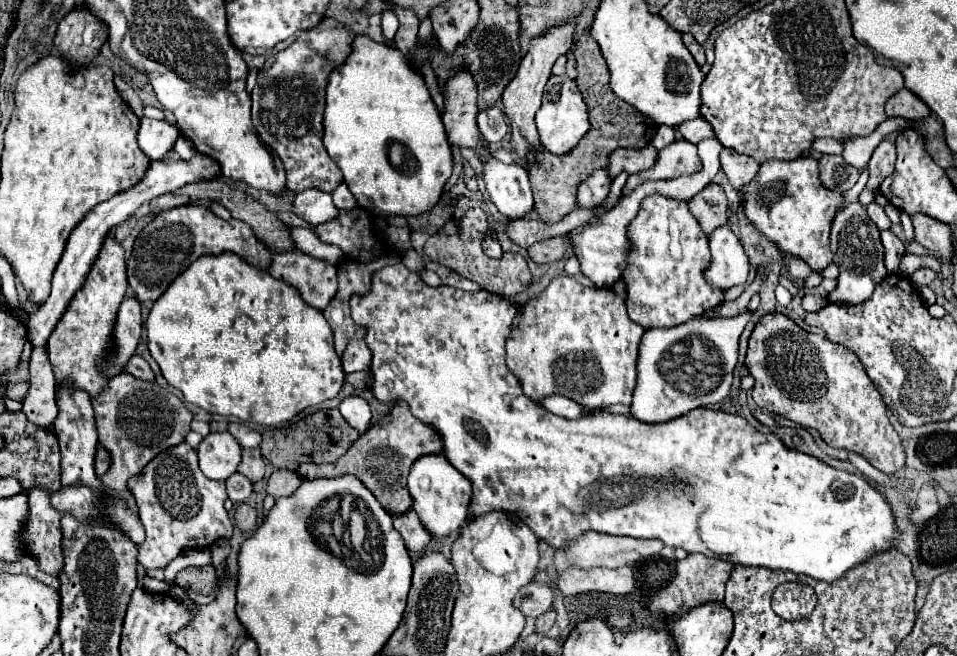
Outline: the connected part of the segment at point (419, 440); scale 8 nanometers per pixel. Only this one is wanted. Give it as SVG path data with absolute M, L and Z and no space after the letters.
M396 402L394 410L382 418L382 424L372 424L346 452L346 456L336 464L302 464L298 468L298 474L302 480L314 480L314 478L332 478L332 476L344 476L354 474L384 506L384 510L392 516L404 514L412 506L412 498L406 488L406 476L412 466L412 462L422 454L440 454L442 452L442 438L436 430L432 430L428 424L416 420L410 412L404 412L404 402Z

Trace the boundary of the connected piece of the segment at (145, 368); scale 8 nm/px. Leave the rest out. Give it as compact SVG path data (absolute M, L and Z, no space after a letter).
M134 354L134 356L128 360L126 370L128 370L134 378L140 378L140 380L146 380L146 382L156 380L156 378L154 378L154 372L152 372L152 368L150 368L150 364L148 364L142 356L138 356L138 354Z

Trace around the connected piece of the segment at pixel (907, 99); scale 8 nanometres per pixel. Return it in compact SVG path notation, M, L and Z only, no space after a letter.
M902 88L898 90L896 96L892 96L886 102L886 116L902 116L908 120L920 120L928 116L928 106L908 88Z

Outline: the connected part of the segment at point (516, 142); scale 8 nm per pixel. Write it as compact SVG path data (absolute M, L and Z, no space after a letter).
M570 20L570 22L562 24L562 26L556 26L556 28L548 30L544 36L532 40L532 46L526 52L526 56L522 58L522 64L518 68L516 78L506 86L506 90L502 94L502 104L504 104L506 116L508 116L510 128L512 128L510 146L512 146L514 154L518 158L522 158L526 164L528 164L530 154L538 156L540 150L544 150L544 146L540 142L540 136L538 136L538 130L536 130L536 124L534 124L534 116L536 116L536 112L538 112L538 108L542 104L542 92L544 92L544 86L546 86L548 78L552 76L550 70L552 70L556 58L560 54L566 54L568 48L570 48L574 26L576 26L576 20Z

